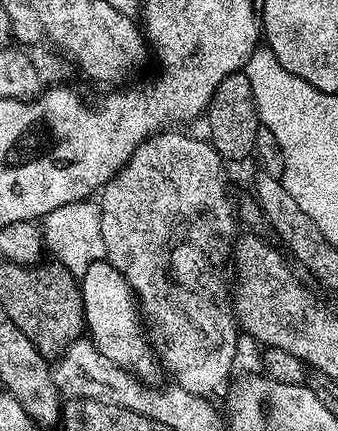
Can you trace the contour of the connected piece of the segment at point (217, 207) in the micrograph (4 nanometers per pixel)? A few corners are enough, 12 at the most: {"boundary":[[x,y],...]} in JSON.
{"boundary":[[153,134],[98,198],[175,385],[227,395],[235,313],[208,245],[234,233],[211,141]]}

